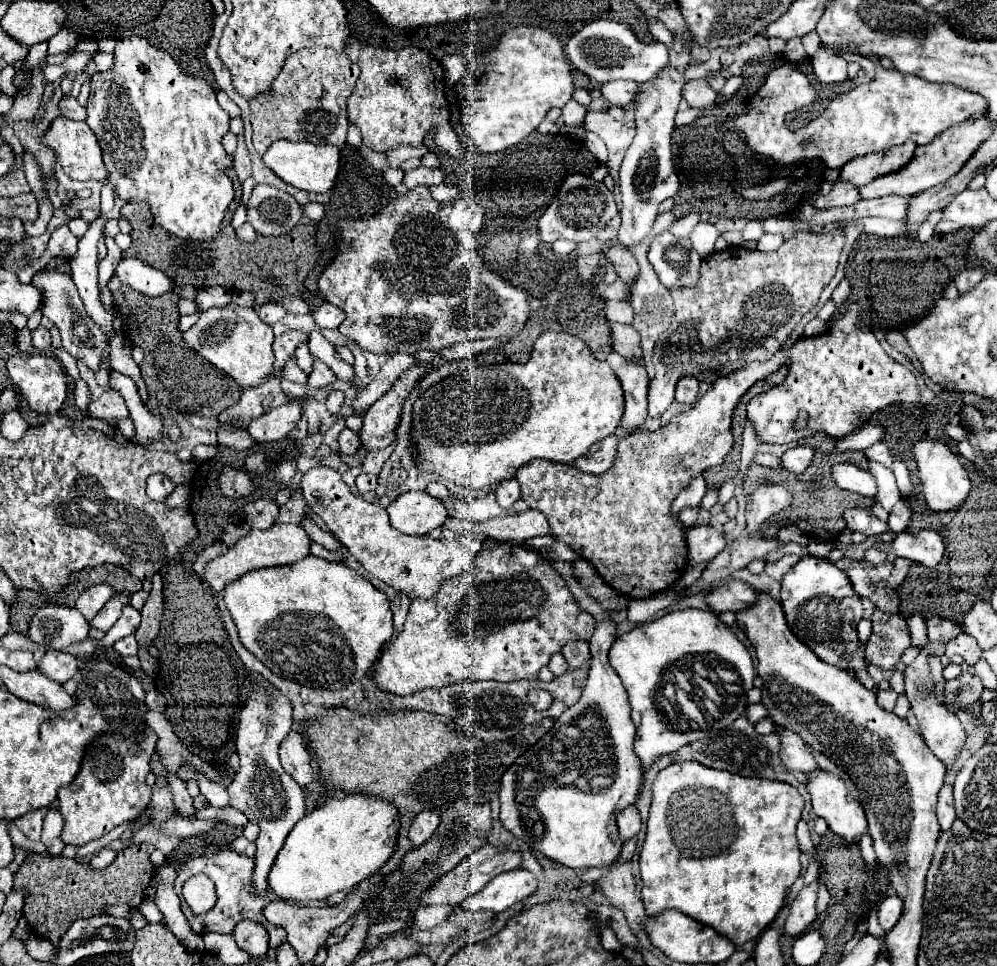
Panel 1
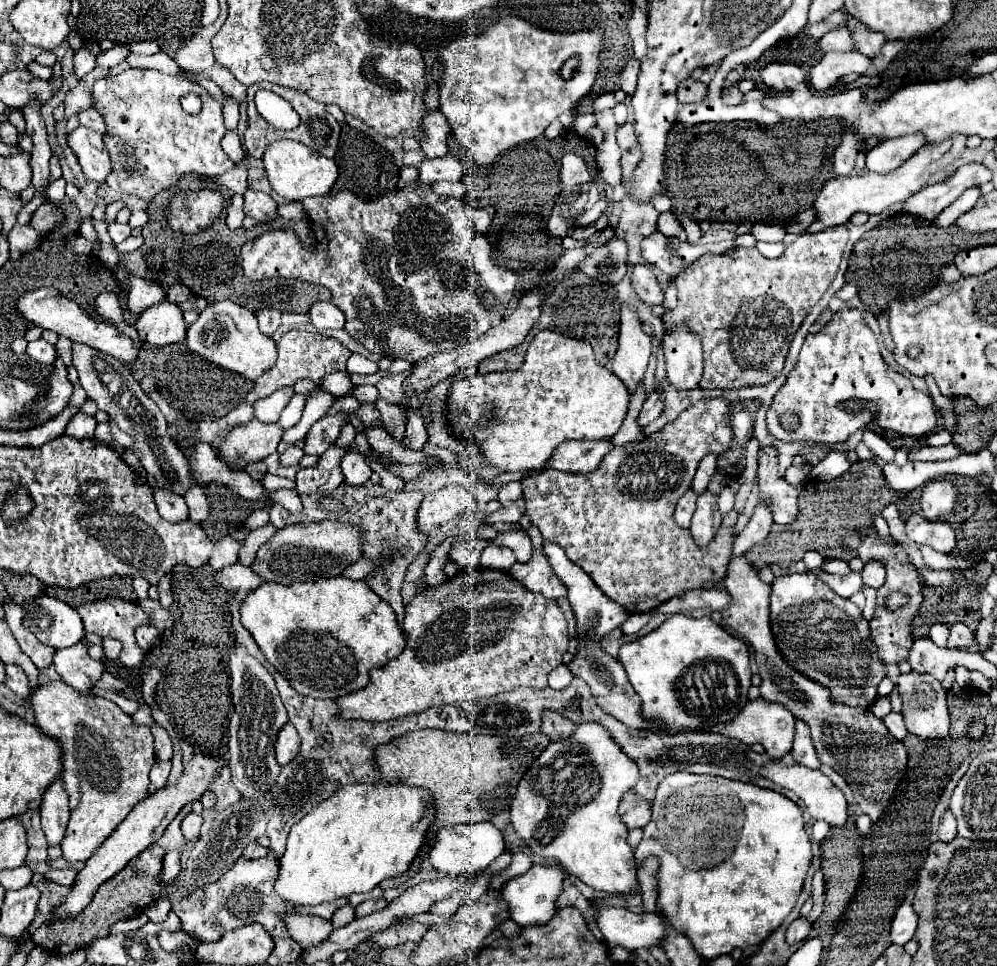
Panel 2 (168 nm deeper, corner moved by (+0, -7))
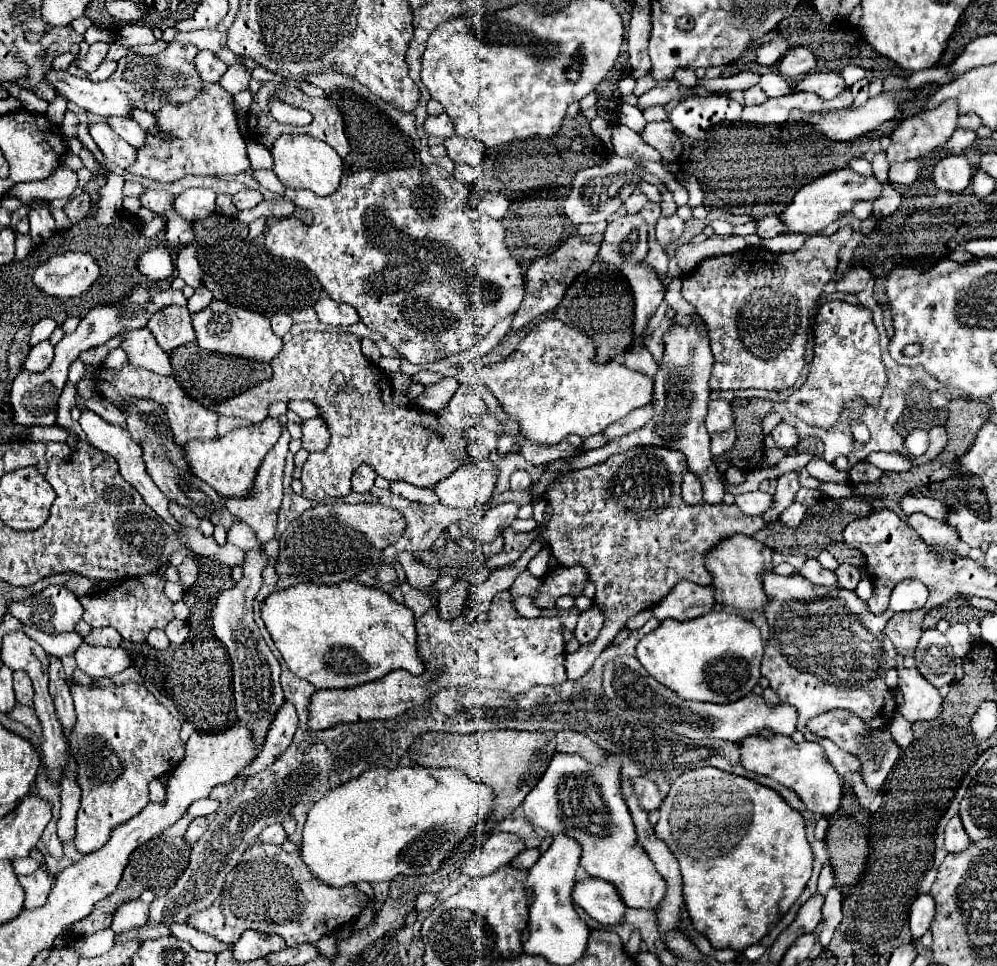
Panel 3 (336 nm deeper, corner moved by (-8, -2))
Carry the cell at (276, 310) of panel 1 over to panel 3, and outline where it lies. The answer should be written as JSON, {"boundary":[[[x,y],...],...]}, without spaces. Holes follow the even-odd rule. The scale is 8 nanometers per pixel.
{"boundary":[[[272,314],[272,330],[276,336],[284,336],[292,326],[292,318],[288,314]]]}

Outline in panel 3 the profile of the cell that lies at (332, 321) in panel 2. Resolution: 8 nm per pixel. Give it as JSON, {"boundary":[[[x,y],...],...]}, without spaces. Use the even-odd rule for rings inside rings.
{"boundary":[[[322,296],[314,308],[316,308],[320,322],[324,322],[324,324],[350,326],[350,324],[356,324],[360,320],[356,308],[352,308],[350,304],[340,304],[328,296]]]}

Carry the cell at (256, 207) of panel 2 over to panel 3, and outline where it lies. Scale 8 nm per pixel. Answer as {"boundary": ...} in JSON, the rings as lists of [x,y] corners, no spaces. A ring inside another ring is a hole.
{"boundary":[[[242,190],[242,192],[234,194],[234,204],[238,210],[250,210],[256,204],[260,204],[262,200],[264,200],[264,196],[258,190]]]}

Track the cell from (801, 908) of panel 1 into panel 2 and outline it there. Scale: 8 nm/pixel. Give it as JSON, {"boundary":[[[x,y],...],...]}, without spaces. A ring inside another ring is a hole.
{"boundary":[[[796,919],[790,923],[788,931],[786,931],[786,943],[788,945],[794,945],[794,943],[800,943],[804,939],[808,939],[812,931],[812,925],[806,921],[806,919]]]}

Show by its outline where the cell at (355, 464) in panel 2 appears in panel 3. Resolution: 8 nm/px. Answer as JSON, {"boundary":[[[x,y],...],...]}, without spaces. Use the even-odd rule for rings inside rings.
{"boundary":[[[368,464],[358,466],[358,470],[352,476],[352,490],[354,492],[368,492],[374,486],[374,478],[376,478],[374,468],[370,468]]]}

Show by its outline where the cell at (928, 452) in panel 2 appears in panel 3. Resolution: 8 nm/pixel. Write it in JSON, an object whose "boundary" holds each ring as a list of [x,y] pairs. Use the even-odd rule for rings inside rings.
{"boundary":[[[870,452],[864,460],[878,466],[880,470],[896,470],[896,472],[906,472],[916,466],[912,458],[902,456],[898,452]]]}

